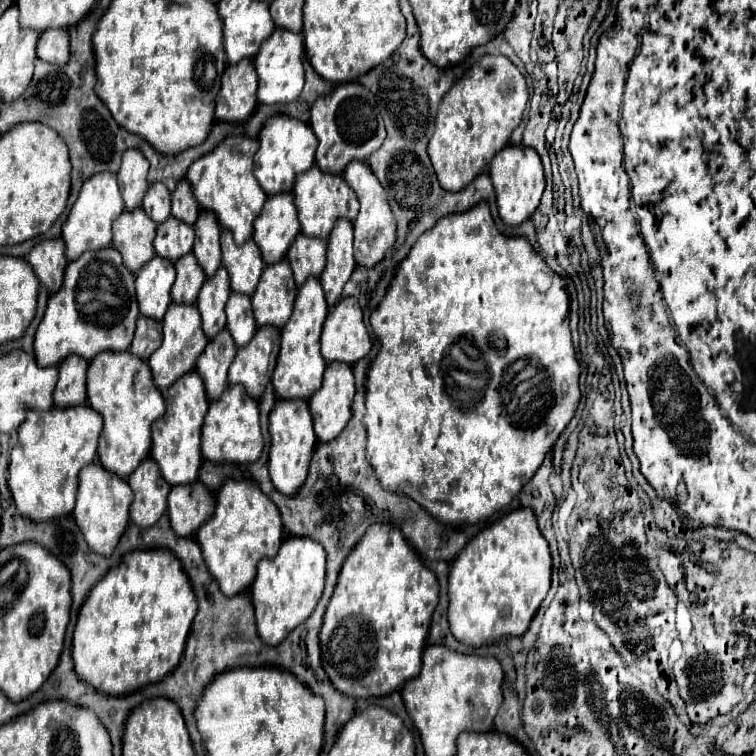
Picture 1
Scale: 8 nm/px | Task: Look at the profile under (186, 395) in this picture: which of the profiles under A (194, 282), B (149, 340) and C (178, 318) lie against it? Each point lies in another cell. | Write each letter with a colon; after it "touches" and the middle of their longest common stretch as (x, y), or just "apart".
A: apart
B: apart
C: touches (178, 378)

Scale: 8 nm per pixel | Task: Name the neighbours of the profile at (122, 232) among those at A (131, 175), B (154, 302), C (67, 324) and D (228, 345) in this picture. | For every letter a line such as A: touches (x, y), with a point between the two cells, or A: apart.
A: touches (133, 209)
B: touches (145, 263)
C: touches (123, 259)
D: apart

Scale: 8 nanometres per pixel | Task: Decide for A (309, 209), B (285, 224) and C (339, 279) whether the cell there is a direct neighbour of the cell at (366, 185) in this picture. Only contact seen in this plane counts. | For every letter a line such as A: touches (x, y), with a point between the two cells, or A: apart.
A: touches (355, 194)
B: apart
C: touches (353, 243)

